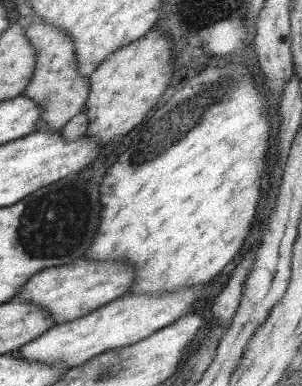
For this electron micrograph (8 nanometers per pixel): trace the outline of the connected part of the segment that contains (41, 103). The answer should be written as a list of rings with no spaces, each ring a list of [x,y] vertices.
[[[42,21],[30,22],[23,32],[35,49],[36,61],[31,81],[20,95],[32,98],[41,109],[36,130],[63,129],[64,124],[86,107],[90,88],[88,77],[80,76],[72,38],[62,28]]]

